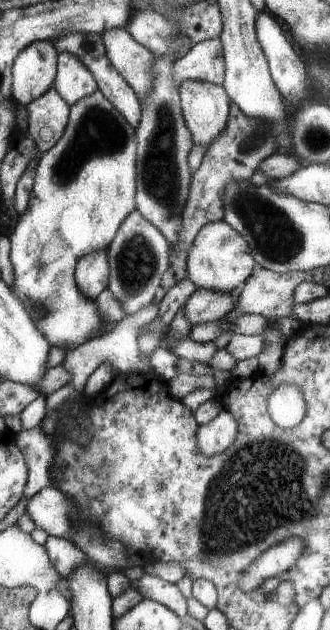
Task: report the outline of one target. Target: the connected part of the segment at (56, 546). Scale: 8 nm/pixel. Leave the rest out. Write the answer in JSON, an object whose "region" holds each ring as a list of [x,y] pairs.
{"region":[[[49,536],[45,546],[47,546],[47,556],[51,558],[51,564],[55,566],[55,570],[59,572],[61,578],[65,578],[79,562],[89,560],[75,544],[71,544],[69,540],[63,540],[63,538]]]}

